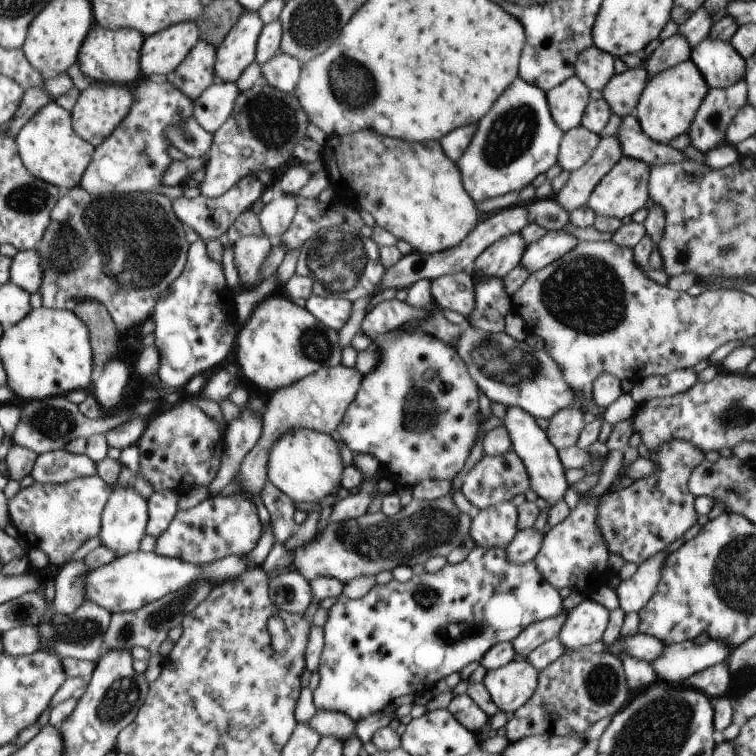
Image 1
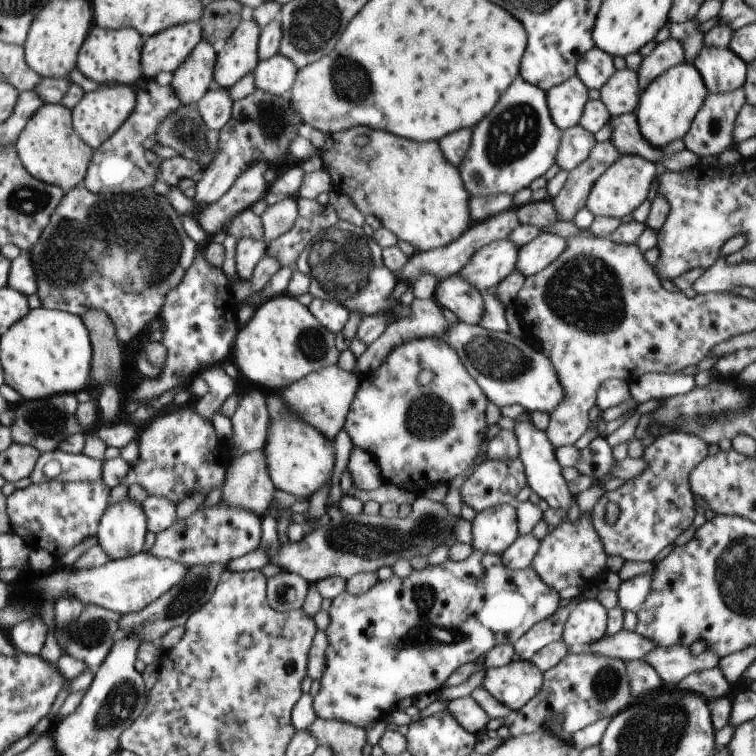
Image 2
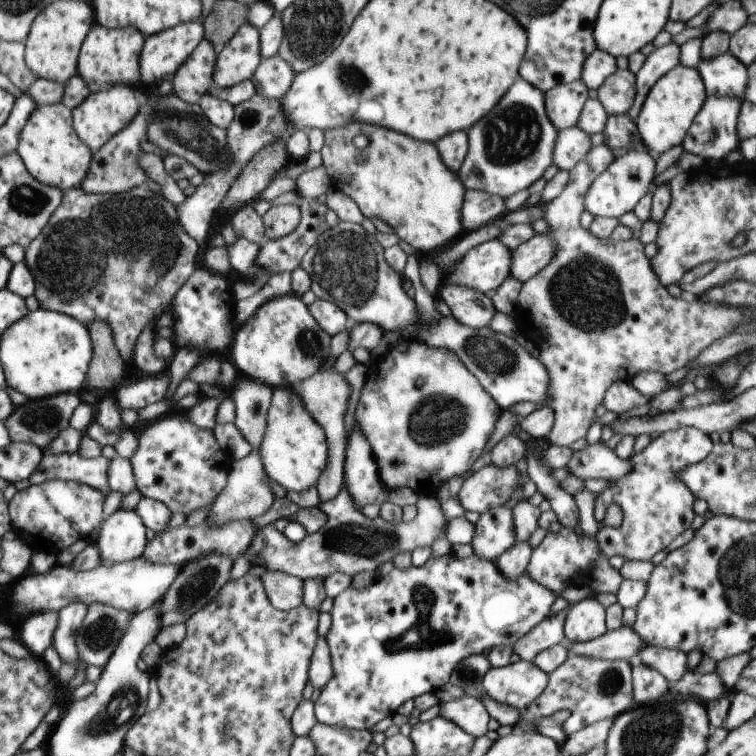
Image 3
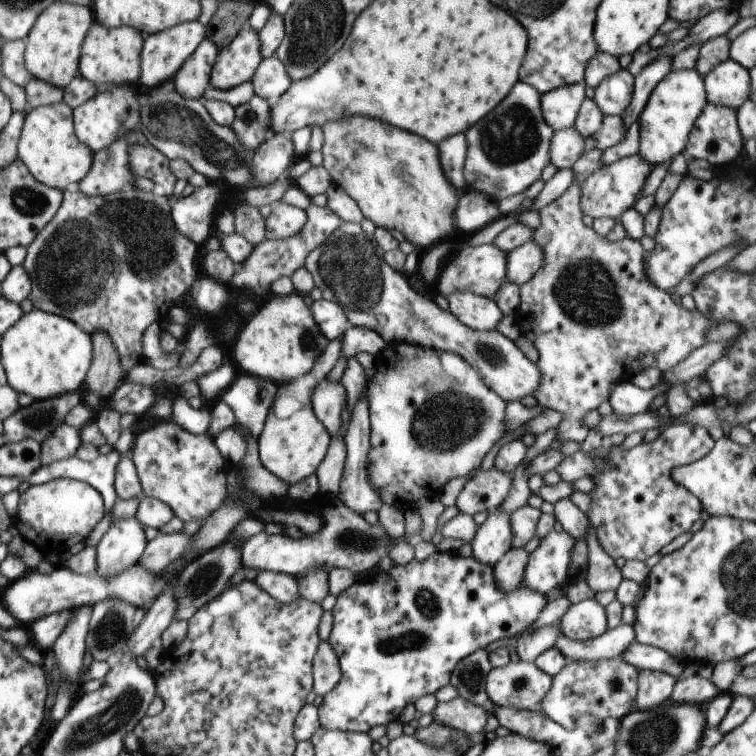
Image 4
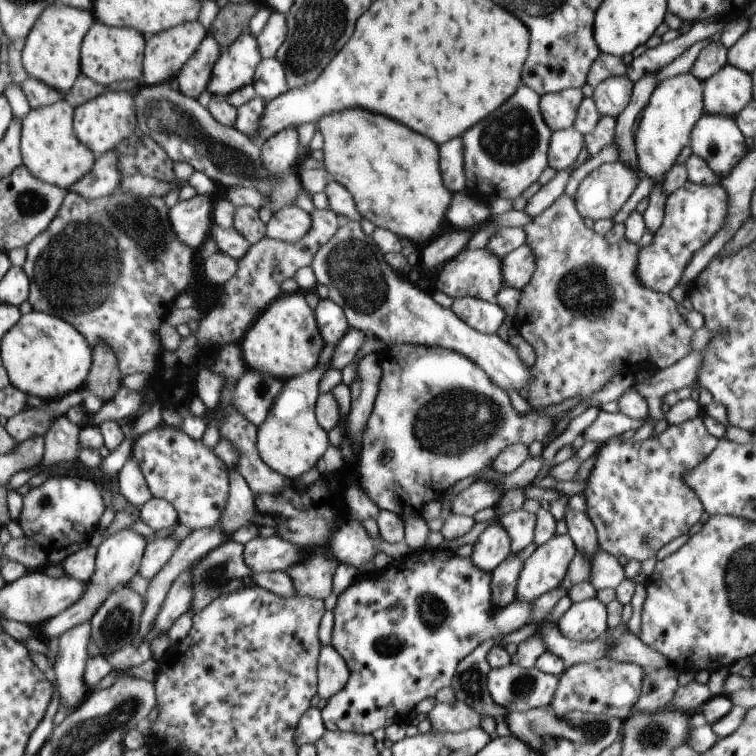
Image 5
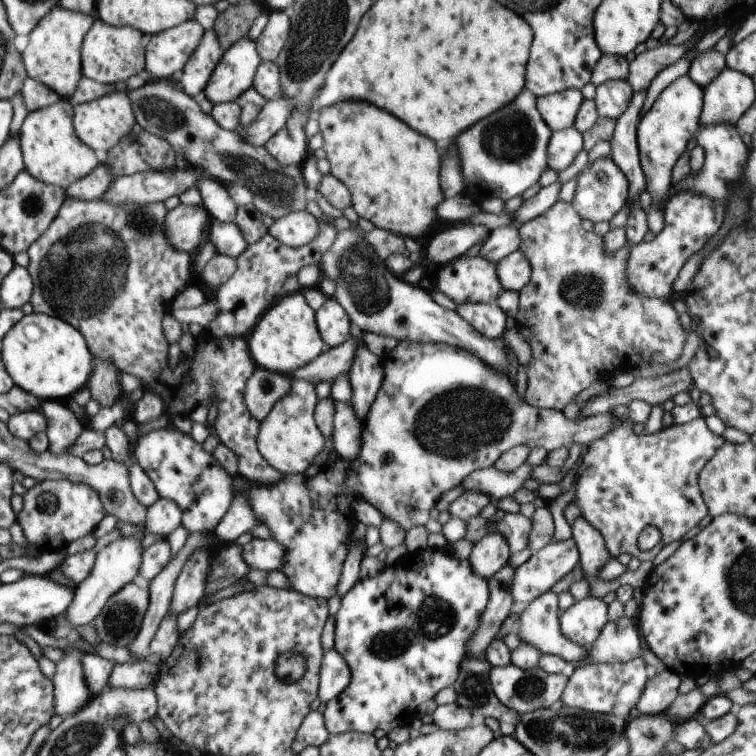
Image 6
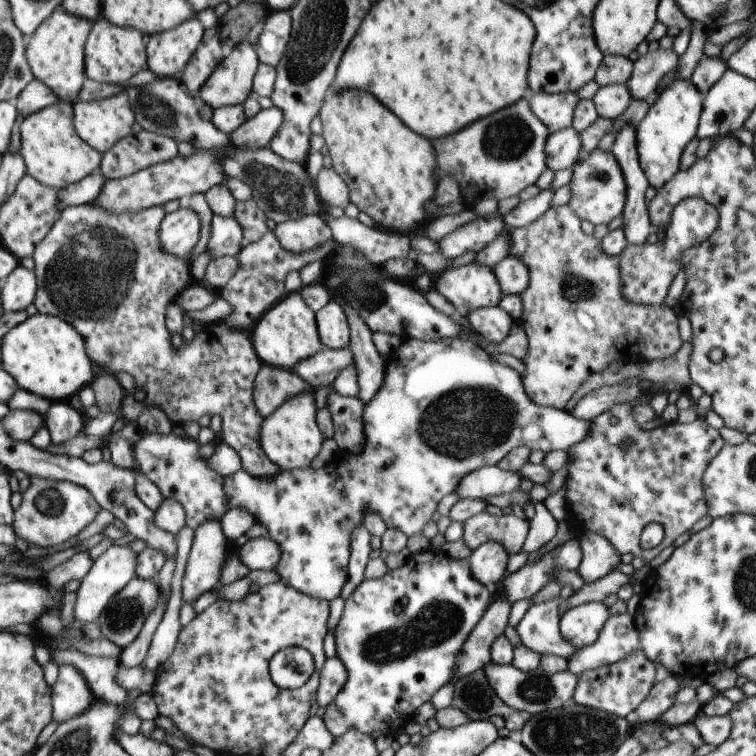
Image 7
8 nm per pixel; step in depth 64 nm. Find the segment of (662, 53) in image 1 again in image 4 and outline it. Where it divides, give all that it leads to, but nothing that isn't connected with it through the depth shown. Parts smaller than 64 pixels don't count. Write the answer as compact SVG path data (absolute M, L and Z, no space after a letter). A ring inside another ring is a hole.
M663 53L645 66L638 76L635 76L631 103L620 115L625 127L629 128L633 122L639 120L640 113L644 110L653 88L671 72L673 58Z

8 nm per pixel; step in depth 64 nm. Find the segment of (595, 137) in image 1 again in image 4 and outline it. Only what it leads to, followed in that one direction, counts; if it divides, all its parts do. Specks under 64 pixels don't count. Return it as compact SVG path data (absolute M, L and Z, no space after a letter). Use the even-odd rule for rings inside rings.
M575 126L554 131L549 146L549 162L558 170L571 168L584 153L584 139Z

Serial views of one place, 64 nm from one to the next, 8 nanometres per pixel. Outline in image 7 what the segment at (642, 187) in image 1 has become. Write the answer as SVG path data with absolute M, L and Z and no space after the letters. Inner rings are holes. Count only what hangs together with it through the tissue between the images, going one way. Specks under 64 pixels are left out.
M595 149L580 158L582 161L578 164L574 163L570 168L572 171L569 182L571 198L567 205L581 221L588 220L594 226L608 225L614 218L621 216L625 207L627 186L622 169L611 151Z

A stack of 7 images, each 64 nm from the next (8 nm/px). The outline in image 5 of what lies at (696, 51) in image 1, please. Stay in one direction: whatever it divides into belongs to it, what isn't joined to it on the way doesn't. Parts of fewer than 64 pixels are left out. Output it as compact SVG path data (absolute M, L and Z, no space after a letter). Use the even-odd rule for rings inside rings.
M734 65L722 67L703 82L704 114L736 118L753 98L751 74Z

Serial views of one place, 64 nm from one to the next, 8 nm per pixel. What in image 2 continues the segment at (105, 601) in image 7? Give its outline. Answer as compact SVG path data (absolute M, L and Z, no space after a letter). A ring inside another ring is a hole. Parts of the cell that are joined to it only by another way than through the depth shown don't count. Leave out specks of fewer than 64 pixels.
M126 497L122 502L105 508L103 516L97 539L110 561L145 552L144 536L148 524L144 508ZM34 615L13 626L7 634L18 654L39 655L40 650L44 648L48 632L42 615Z

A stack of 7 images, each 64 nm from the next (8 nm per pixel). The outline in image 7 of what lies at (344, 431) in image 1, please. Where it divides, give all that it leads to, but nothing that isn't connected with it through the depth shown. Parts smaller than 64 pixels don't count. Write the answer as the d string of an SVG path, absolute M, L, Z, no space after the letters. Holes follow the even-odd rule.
M460 337L438 339L433 341L423 341L418 339L404 338L404 341L397 348L388 353L385 357L385 375L382 386L378 392L365 402L363 421L365 430L365 443L363 450L354 458L344 458L337 461L332 466L326 465L322 468L299 468L298 470L278 472L273 477L255 477L246 472L242 467L226 478L226 492L228 492L229 506L232 509L244 509L250 513L255 522L260 522L269 531L269 537L280 545L281 557L276 565L275 572L279 574L282 581L301 593L313 596L317 599L331 601L333 598L341 596L341 590L347 579L349 558L351 555L351 536L355 528L364 524L367 516L365 511L376 513L387 526L388 529L396 529L403 532L407 537L413 534L422 533L422 529L430 522L438 503L449 494L455 492L461 480L472 471L488 465L497 465L512 449L519 446L527 446L531 450L566 451L568 448L577 445L590 432L590 421L583 421L574 418L565 409L547 407L531 401L523 385L523 378L518 372L511 368L508 363L499 363L492 360L482 346Z

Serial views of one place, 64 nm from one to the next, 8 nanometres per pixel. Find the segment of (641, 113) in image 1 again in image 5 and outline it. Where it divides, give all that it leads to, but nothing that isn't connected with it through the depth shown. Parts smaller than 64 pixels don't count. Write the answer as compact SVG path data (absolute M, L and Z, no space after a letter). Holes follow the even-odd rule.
M692 73L678 75L656 85L642 111L642 119L635 132L635 149L640 172L654 184L649 194L648 208L642 214L647 230L652 234L659 229L665 215L667 196L663 191L663 184L666 173L674 166L680 152L690 144L692 129L705 112L703 92L703 83Z

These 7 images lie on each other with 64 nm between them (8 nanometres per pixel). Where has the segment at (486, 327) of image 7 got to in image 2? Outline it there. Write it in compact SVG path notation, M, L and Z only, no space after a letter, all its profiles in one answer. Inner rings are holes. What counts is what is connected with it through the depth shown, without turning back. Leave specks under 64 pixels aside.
M452 275L442 279L435 290L434 299L440 307L451 310L463 323L480 325L485 310L482 291L462 277Z

